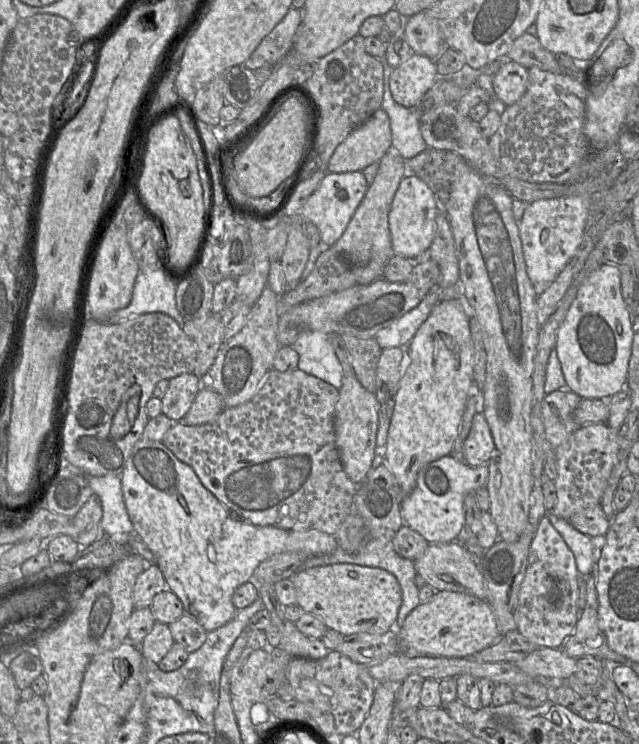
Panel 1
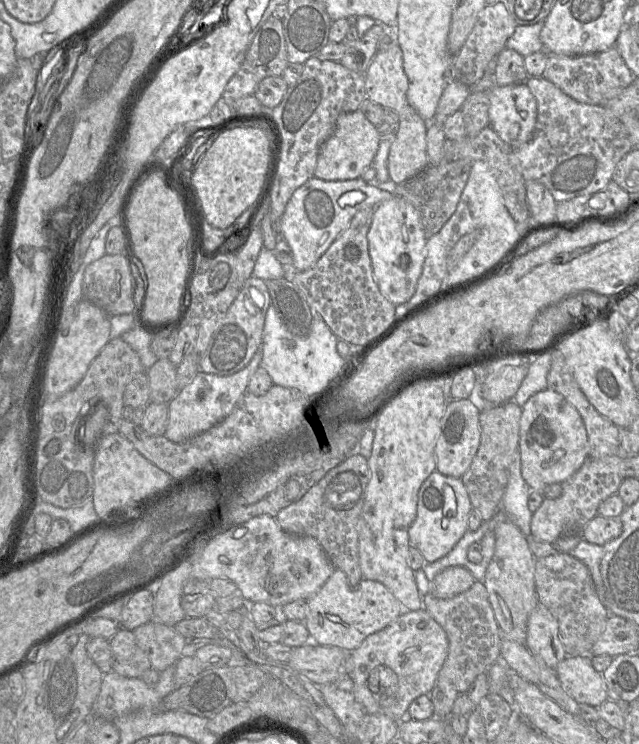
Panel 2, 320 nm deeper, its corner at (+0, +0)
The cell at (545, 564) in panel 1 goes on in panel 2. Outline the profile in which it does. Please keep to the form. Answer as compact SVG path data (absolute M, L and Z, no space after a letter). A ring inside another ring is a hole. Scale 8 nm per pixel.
M541 603L528 618L526 646L552 669L567 657L560 639L559 623Z

